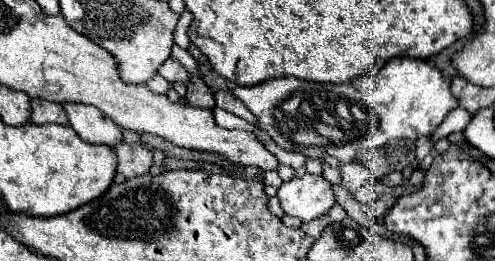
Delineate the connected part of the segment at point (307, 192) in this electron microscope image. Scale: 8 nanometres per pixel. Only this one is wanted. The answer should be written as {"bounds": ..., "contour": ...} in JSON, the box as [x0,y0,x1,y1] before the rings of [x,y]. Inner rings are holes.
{"bounds":[278,173,336,221],"contour":[[[310,173],[282,183],[278,187],[278,199],[284,213],[298,217],[300,221],[318,219],[336,203],[330,183],[322,175]]]}

